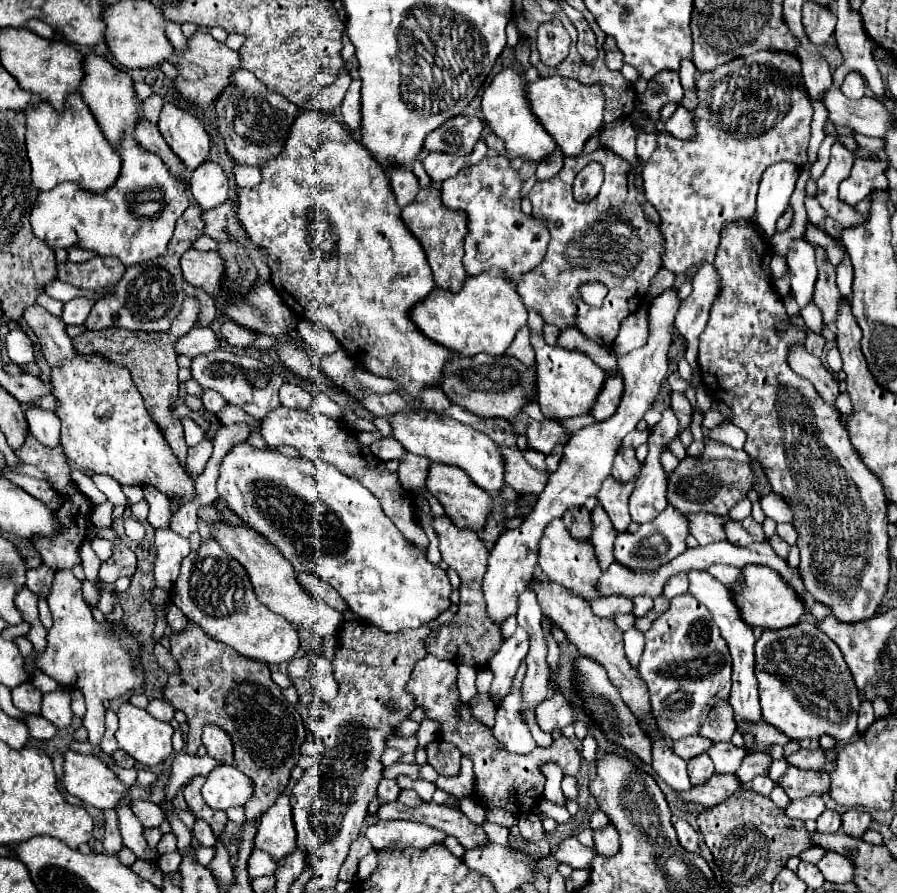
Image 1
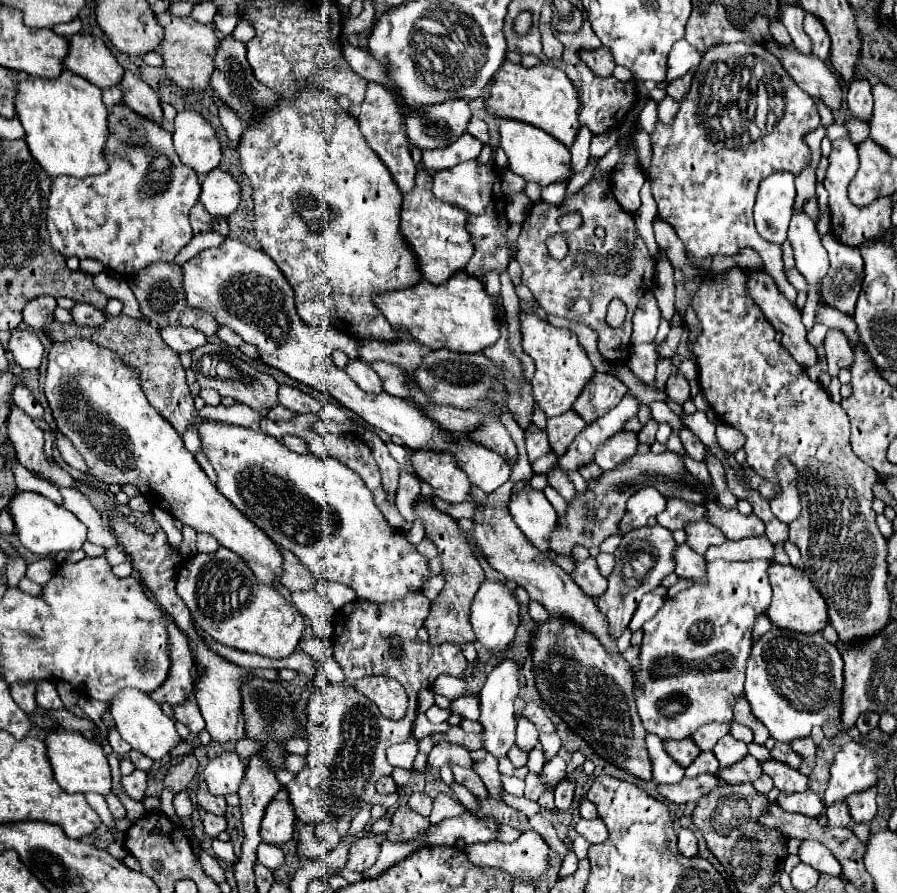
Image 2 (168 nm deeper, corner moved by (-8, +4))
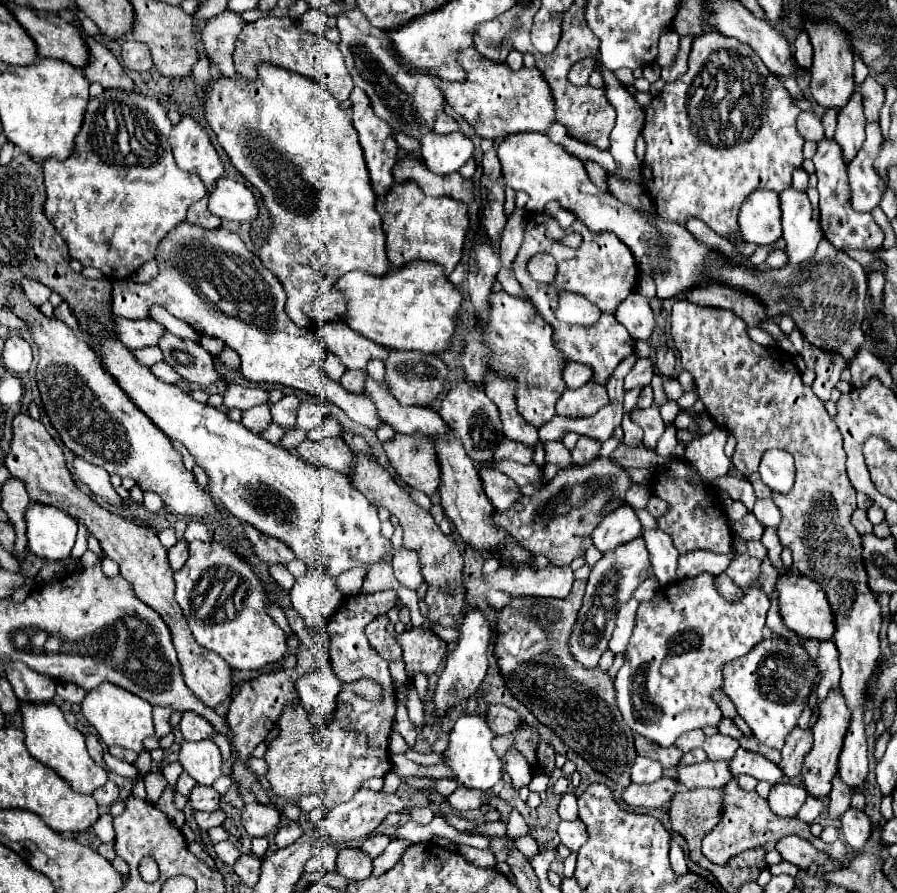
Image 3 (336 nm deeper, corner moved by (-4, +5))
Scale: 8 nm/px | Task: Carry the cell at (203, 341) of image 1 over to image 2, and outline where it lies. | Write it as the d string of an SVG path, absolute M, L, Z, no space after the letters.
M162 327L160 335L164 343L176 353L186 353L206 343L204 333L196 329L186 329L186 327Z

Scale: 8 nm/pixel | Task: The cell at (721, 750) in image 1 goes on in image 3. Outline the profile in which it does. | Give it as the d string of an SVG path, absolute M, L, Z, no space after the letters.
M714 734L714 736L706 738L702 748L706 750L710 760L730 760L736 754L736 750L740 748L740 744L738 744L738 740L734 740L730 736Z

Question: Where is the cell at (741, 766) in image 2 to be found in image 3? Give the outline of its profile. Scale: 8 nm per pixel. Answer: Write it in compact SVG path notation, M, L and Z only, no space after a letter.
M706 760L702 764L678 766L676 780L686 788L724 788L724 784L732 780L732 772L728 770L728 760Z

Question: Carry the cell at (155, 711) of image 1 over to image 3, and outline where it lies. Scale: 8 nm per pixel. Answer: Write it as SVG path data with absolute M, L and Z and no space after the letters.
M184 712L180 720L180 732L184 740L206 740L212 736L214 728L206 718L200 718L198 714L192 714L192 712Z

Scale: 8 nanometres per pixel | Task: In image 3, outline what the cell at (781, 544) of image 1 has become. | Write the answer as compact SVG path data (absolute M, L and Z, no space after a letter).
M766 556L764 558L764 564L762 564L762 586L764 586L764 592L772 592L774 590L774 586L776 586L776 580L778 580L778 570L772 566L772 562L770 562L770 558Z

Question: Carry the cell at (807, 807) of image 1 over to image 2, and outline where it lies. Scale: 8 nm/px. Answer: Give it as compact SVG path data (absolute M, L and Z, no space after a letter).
M806 789L802 793L792 793L792 795L780 793L776 803L788 813L802 813L808 817L818 817L824 811L822 799L812 789Z

